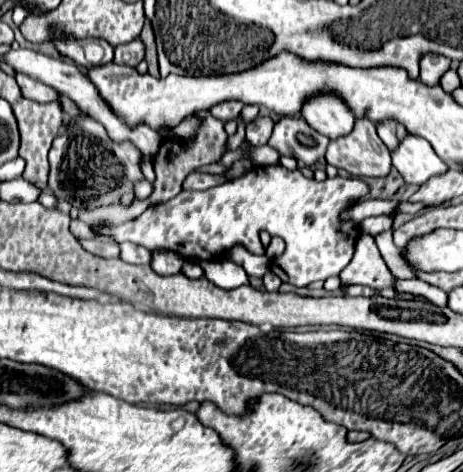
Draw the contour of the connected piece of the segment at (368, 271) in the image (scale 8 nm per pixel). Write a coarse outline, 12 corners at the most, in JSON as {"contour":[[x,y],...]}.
{"contour":[[362,232],[342,284],[394,288],[374,236]]}

